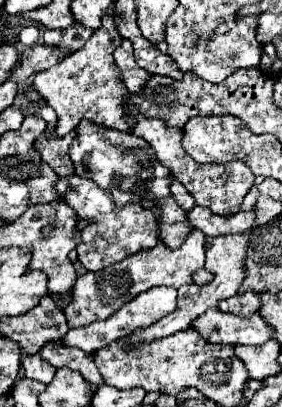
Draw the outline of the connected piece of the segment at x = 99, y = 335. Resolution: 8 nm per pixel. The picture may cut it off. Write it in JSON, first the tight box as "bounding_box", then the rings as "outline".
{"bounding_box":[61,286,177,354],"outline":[[[157,286],[155,290],[147,290],[147,294],[139,294],[139,298],[131,298],[131,302],[127,302],[127,306],[123,306],[123,310],[117,310],[115,314],[111,314],[111,318],[107,318],[103,322],[93,322],[91,326],[71,328],[61,342],[67,346],[77,346],[87,354],[93,354],[99,348],[123,338],[125,334],[131,334],[137,328],[145,328],[145,326],[157,322],[159,318],[163,318],[165,314],[175,310],[175,304],[177,304],[177,290],[167,288],[167,286]]]}

